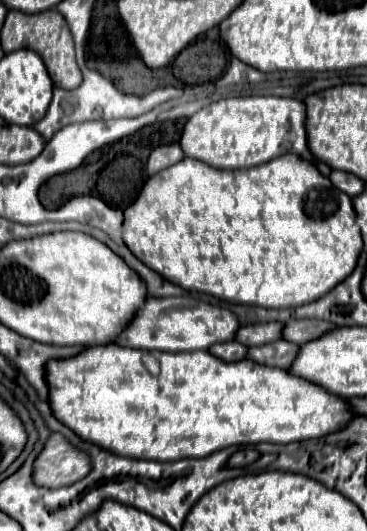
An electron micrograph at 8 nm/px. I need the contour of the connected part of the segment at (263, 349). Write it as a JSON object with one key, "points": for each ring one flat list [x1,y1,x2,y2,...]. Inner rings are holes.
{"points":[[270,341,270,345,260,345,260,347,248,347,246,359,252,359,256,363,268,365,268,367,278,367,278,369,288,369,290,363,294,361,298,351,296,343,290,341]]}

